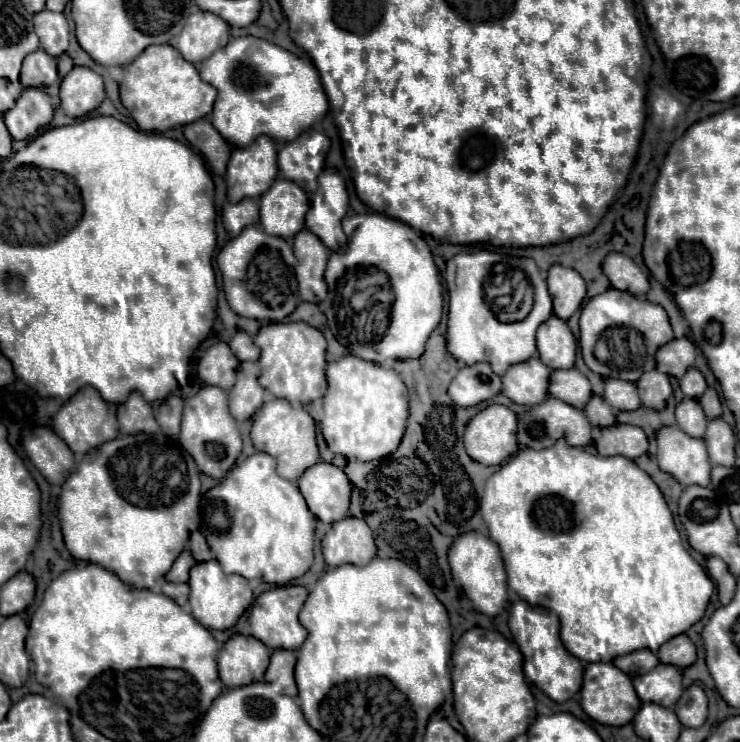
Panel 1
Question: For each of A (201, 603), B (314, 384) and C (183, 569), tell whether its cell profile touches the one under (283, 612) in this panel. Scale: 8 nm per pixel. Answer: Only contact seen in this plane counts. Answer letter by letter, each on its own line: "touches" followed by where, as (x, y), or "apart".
A: touches (252, 603)
B: apart
C: apart

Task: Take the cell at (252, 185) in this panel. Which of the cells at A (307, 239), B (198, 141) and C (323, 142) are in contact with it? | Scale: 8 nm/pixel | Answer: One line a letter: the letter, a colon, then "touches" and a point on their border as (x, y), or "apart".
A: apart
B: touches (227, 162)
C: touches (277, 162)

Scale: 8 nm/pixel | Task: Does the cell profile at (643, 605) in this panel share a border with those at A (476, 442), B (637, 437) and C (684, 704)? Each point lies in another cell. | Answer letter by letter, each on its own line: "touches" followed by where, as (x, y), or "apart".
A: touches (510, 457)
B: touches (614, 455)
C: apart

